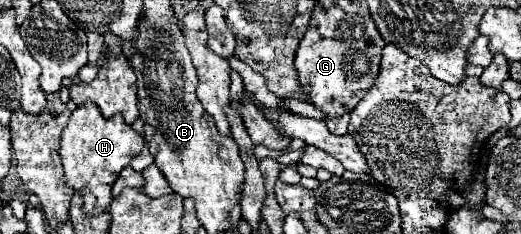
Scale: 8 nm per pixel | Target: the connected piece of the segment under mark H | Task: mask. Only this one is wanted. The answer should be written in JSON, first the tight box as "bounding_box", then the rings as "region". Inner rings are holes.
{"bounding_box":[60,102,144,216],"region":[[[86,102],[72,112],[60,136],[60,158],[64,164],[66,182],[74,190],[82,192],[84,212],[94,216],[106,212],[112,202],[110,190],[114,180],[118,178],[120,170],[128,166],[134,156],[140,154],[142,148],[144,136],[132,130],[132,126],[122,120],[122,116],[112,116],[106,120],[94,102]]]}

